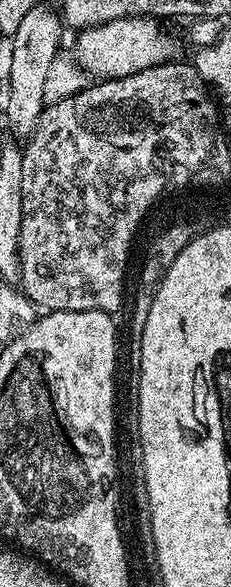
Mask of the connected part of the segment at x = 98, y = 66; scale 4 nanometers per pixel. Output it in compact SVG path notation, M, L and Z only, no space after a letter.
M127 16L97 27L82 29L76 36L73 58L93 78L116 78L139 74L151 66L168 63L175 44L154 17Z

